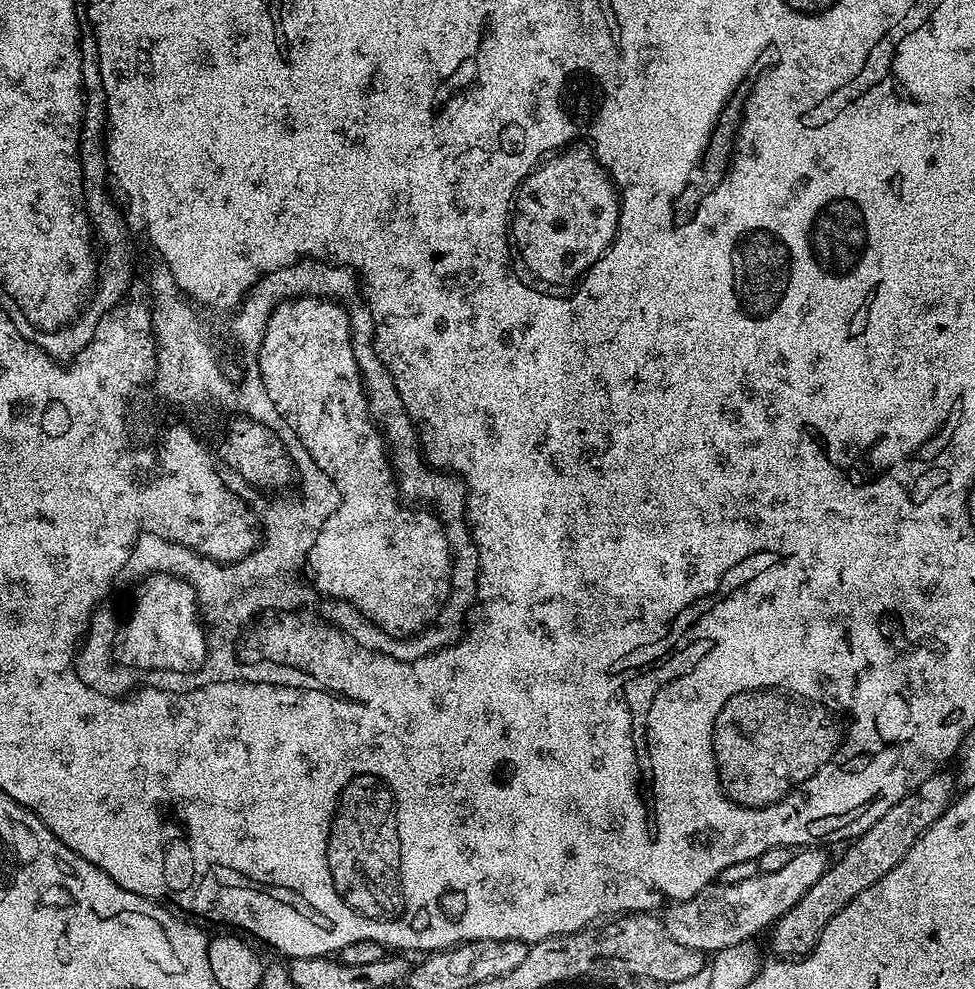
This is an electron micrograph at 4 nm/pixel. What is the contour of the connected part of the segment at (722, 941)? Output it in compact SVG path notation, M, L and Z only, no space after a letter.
M810 846L799 849L780 870L759 872L754 877L732 884L713 882L694 898L673 901L663 911L663 925L676 942L705 954L743 944L752 935L776 923L786 910L792 909L802 895L818 882L832 862L831 856L823 848Z

